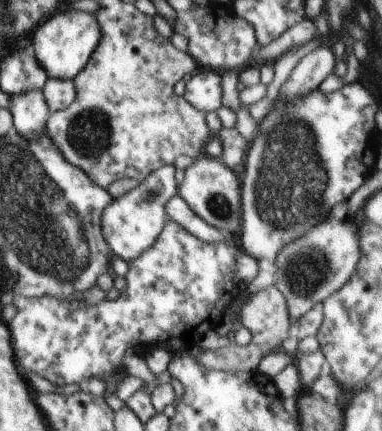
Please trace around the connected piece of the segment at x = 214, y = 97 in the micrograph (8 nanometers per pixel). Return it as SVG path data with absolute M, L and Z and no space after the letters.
M199 69L185 86L185 100L204 114L222 107L222 76L212 70Z

